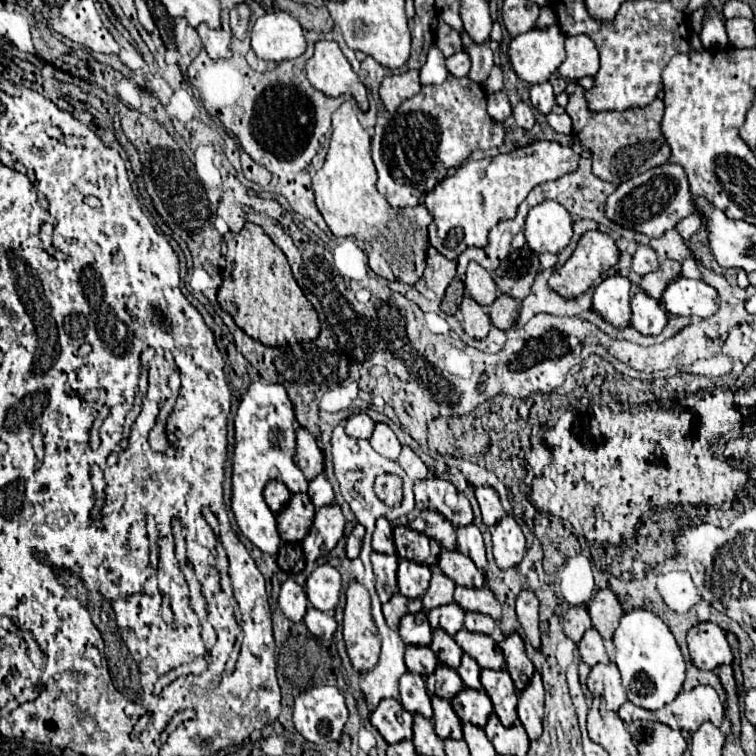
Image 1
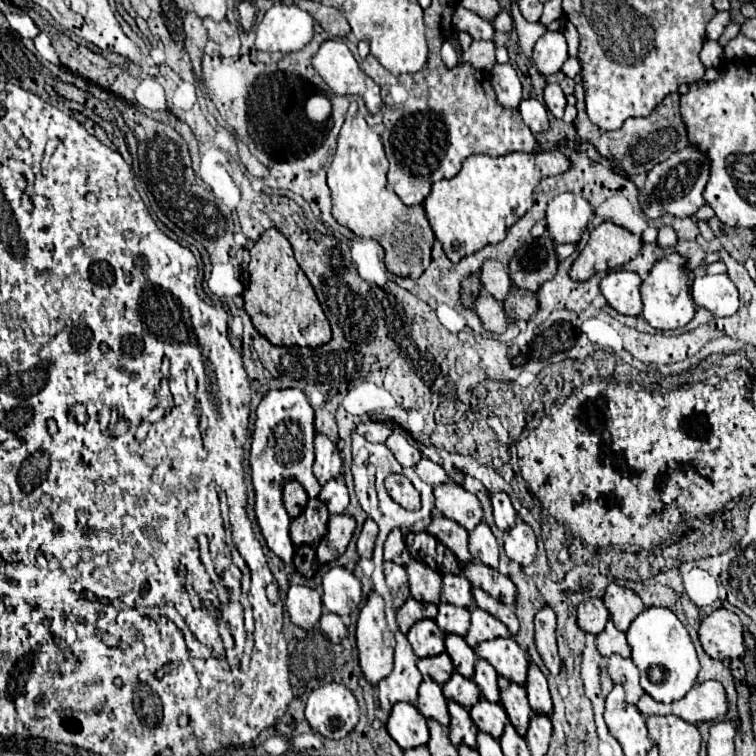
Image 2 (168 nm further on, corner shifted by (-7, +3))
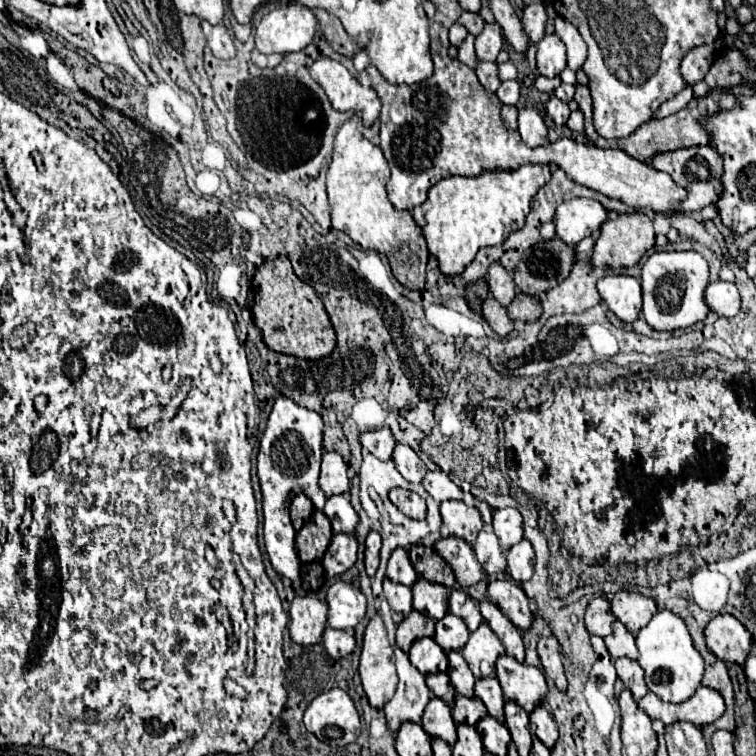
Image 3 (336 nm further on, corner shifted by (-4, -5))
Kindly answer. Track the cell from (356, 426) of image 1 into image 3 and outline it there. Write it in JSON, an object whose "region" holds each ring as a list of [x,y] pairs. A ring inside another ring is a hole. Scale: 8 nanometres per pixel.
{"region":[[[379,428],[379,430],[371,430],[359,436],[359,442],[365,450],[369,450],[373,456],[381,458],[381,460],[391,460],[391,452],[395,446],[395,438],[391,434],[389,428]]]}

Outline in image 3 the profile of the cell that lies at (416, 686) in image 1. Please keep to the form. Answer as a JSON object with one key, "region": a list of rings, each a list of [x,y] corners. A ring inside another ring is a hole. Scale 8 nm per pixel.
{"region":[[[433,696],[429,700],[429,704],[425,706],[421,726],[429,736],[445,738],[445,742],[449,742],[451,746],[457,740],[455,722],[453,722],[453,716],[449,714],[449,704],[441,702],[441,698],[437,698],[437,696]]]}

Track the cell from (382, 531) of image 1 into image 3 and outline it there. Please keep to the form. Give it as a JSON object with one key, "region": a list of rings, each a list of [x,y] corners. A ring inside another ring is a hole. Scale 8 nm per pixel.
{"region":[[[395,548],[389,562],[387,562],[387,576],[391,582],[401,582],[405,586],[411,586],[417,580],[417,572],[413,570],[407,550]]]}

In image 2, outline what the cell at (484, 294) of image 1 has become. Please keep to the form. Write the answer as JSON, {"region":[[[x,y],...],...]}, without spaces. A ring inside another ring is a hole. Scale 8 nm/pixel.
{"region":[[[486,260],[482,266],[482,284],[484,288],[498,300],[502,302],[512,286],[512,280],[508,276],[508,268],[500,264],[498,260]]]}

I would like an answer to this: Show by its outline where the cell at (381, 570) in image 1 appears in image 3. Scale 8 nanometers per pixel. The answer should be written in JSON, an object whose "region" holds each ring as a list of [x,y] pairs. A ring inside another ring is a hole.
{"region":[[[389,578],[383,580],[383,590],[385,590],[385,598],[391,606],[391,614],[393,614],[393,622],[399,624],[411,610],[411,588],[405,584],[395,584]]]}

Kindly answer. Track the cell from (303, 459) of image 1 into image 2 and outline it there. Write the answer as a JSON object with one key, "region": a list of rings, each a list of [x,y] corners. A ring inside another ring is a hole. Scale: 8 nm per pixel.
{"region":[[[316,434],[314,438],[316,446],[316,462],[314,462],[314,474],[320,484],[338,478],[342,472],[342,456],[334,442],[330,442],[324,434]]]}

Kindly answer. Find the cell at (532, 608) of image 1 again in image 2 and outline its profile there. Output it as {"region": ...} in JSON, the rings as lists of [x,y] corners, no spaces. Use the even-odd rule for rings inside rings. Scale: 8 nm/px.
{"region":[[[544,606],[536,614],[534,624],[536,624],[536,648],[550,674],[558,674],[562,662],[556,646],[556,614],[548,606]]]}

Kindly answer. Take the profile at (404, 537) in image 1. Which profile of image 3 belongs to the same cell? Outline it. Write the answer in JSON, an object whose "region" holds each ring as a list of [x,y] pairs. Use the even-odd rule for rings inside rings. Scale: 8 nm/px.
{"region":[[[413,546],[409,550],[409,558],[411,558],[411,564],[417,570],[417,574],[423,576],[425,580],[447,586],[447,588],[451,588],[455,584],[455,574],[453,574],[451,566],[433,548]]]}

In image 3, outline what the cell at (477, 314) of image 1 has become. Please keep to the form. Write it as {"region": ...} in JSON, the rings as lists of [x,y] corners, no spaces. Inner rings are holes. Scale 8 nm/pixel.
{"region":[[[489,296],[483,302],[483,318],[489,322],[493,332],[499,336],[507,336],[513,330],[513,320],[509,320],[507,310],[493,296]]]}

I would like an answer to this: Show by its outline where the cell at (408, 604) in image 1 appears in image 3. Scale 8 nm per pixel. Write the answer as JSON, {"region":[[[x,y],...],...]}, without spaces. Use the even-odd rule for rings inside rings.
{"region":[[[413,610],[399,626],[397,626],[397,646],[403,650],[403,652],[409,652],[409,646],[417,640],[417,638],[423,638],[423,636],[433,636],[435,634],[435,622]]]}

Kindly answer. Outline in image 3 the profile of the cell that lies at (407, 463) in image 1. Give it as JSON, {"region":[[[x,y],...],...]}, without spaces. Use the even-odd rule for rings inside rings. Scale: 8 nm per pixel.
{"region":[[[427,472],[423,478],[423,488],[437,500],[463,500],[461,488],[457,488],[445,472]]]}

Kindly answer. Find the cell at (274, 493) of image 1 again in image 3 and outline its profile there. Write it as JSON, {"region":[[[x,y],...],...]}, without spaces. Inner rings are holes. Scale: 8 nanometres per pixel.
{"region":[[[297,494],[297,496],[291,500],[289,512],[291,512],[293,528],[299,530],[299,528],[305,524],[305,520],[309,518],[309,514],[313,512],[313,504],[309,502],[309,498],[307,498],[305,494]]]}

